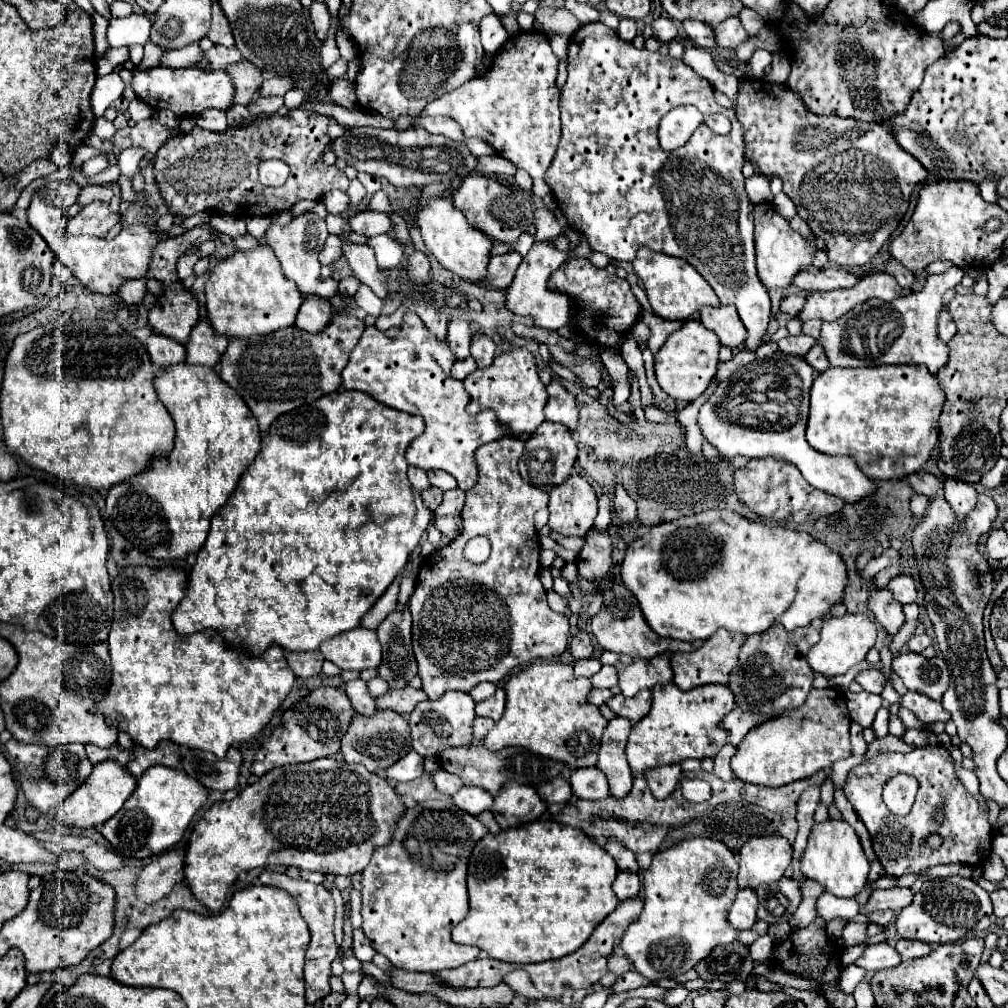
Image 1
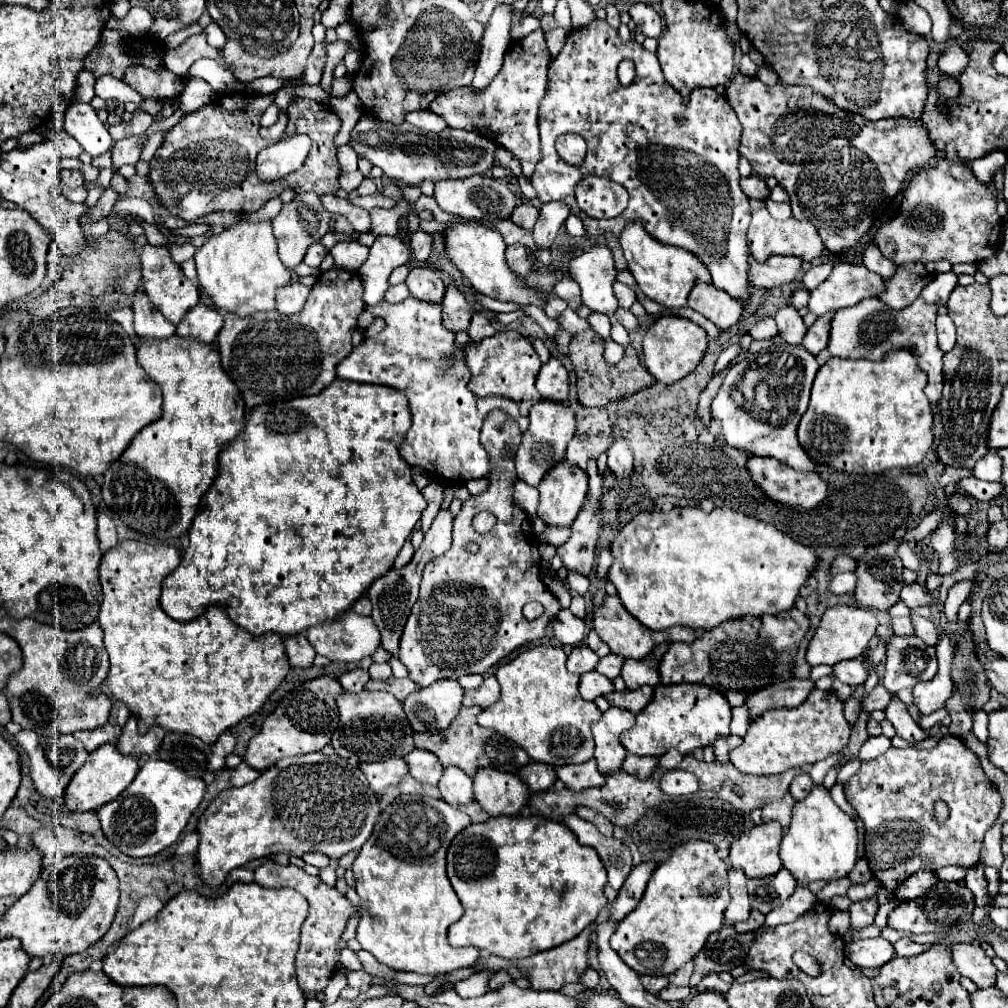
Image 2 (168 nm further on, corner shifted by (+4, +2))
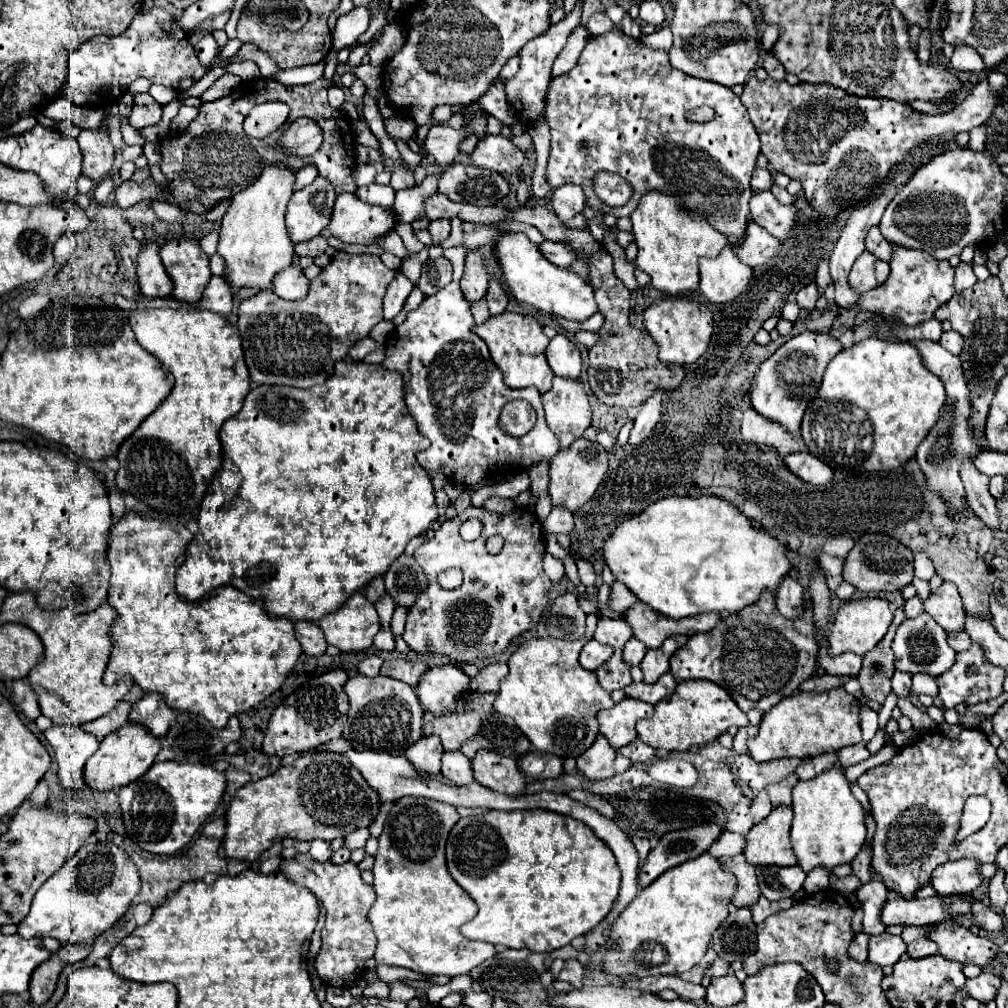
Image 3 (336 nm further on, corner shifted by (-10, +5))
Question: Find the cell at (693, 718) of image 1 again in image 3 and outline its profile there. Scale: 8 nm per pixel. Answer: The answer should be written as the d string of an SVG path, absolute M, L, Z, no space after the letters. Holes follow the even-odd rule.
M685 680L677 684L675 692L667 700L655 704L653 718L637 724L637 736L647 746L685 752L691 750L691 746L703 746L717 740L717 736L725 734L731 726L749 726L747 714L735 704L735 700L709 680Z

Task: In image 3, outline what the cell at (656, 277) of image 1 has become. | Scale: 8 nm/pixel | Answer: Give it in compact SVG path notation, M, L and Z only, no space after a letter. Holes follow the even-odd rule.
M649 192L639 202L637 210L631 214L633 236L639 246L635 264L651 276L651 286L669 294L679 296L699 288L699 258L715 258L727 246L723 236L715 232L703 216L695 212L683 212L675 196L663 196L659 192Z

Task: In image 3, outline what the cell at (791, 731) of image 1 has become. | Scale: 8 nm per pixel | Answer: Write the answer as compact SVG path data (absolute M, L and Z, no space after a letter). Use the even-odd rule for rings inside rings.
M843 686L829 692L797 692L787 700L781 700L763 714L759 734L747 742L749 756L755 762L771 762L779 758L815 758L819 754L837 752L843 746L861 742L859 726L859 700L847 694Z

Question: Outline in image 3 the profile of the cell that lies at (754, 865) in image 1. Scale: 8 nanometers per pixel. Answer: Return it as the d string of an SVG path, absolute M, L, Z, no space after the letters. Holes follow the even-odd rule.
M777 806L765 820L749 830L745 860L753 866L795 866L795 854L791 852L789 830L793 822L793 810Z

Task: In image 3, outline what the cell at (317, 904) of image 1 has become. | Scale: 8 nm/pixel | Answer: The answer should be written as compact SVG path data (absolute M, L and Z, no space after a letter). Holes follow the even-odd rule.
M297 854L291 860L283 858L279 872L285 874L287 880L295 882L297 886L311 890L327 910L325 926L321 930L323 946L315 958L315 970L319 978L327 986L353 986L365 972L365 960L373 958L375 954L377 940L367 918L371 906L375 904L373 886L367 886L361 880L361 874L353 862L345 862L341 866L335 866L331 862L319 864L309 854Z

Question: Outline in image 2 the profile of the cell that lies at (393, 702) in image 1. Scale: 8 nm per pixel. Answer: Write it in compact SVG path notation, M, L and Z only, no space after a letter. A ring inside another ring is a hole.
M389 677L389 679L385 679L385 681L369 679L369 681L367 681L367 685L365 685L365 689L371 689L371 691L375 691L375 689L383 689L383 691L393 693L399 701L405 701L405 697L407 697L409 693L417 691L419 687L417 687L417 683L413 683L409 677L405 677L405 679Z

